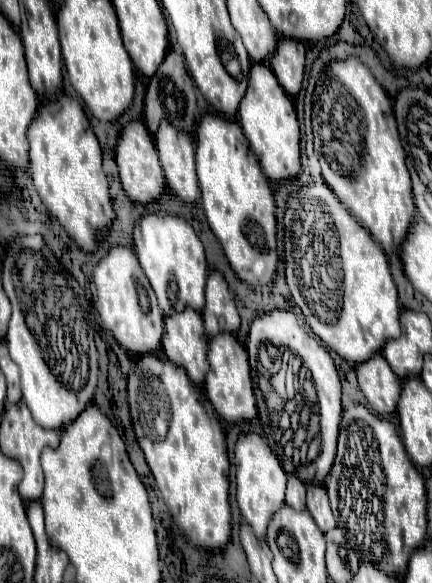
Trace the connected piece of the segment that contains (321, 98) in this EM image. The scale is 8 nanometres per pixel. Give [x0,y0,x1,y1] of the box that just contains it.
[312,56,416,252]

